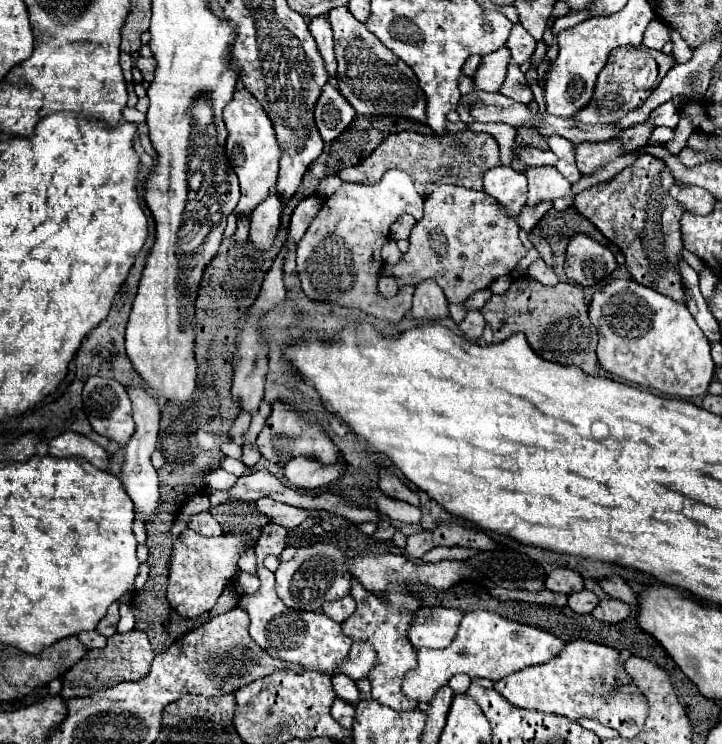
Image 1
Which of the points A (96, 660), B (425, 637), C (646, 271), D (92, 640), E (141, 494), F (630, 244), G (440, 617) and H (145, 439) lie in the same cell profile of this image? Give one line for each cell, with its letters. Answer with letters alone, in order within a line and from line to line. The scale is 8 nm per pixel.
A
B G
C F
D
E H

